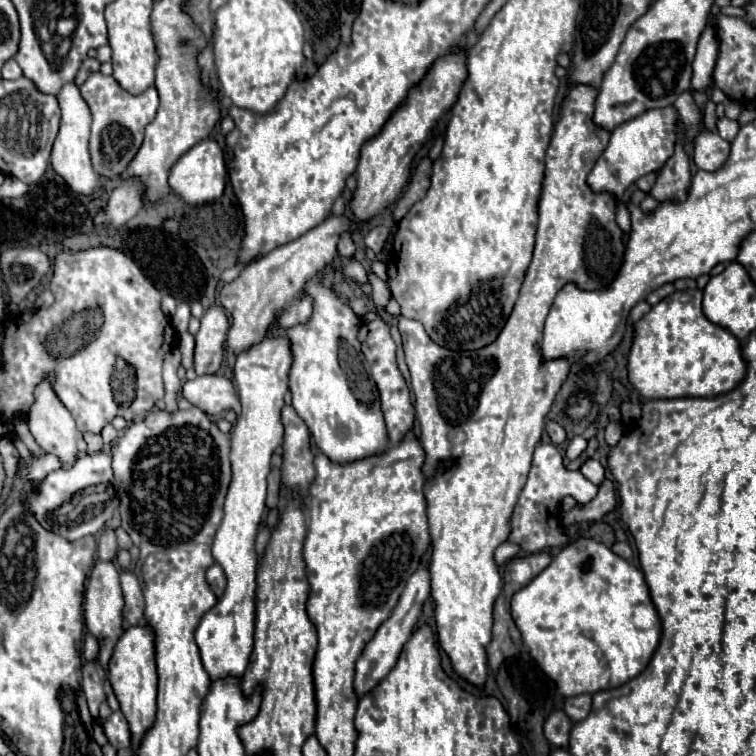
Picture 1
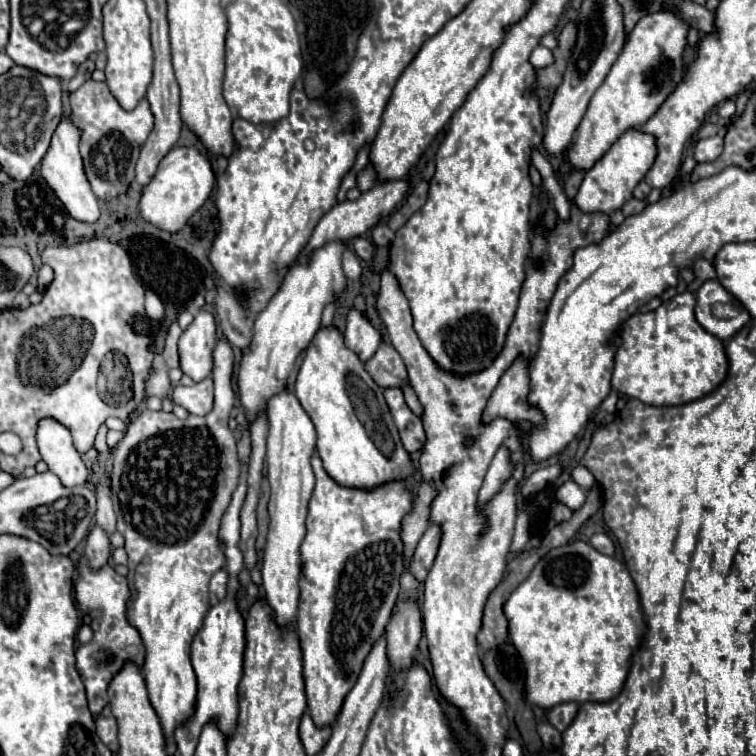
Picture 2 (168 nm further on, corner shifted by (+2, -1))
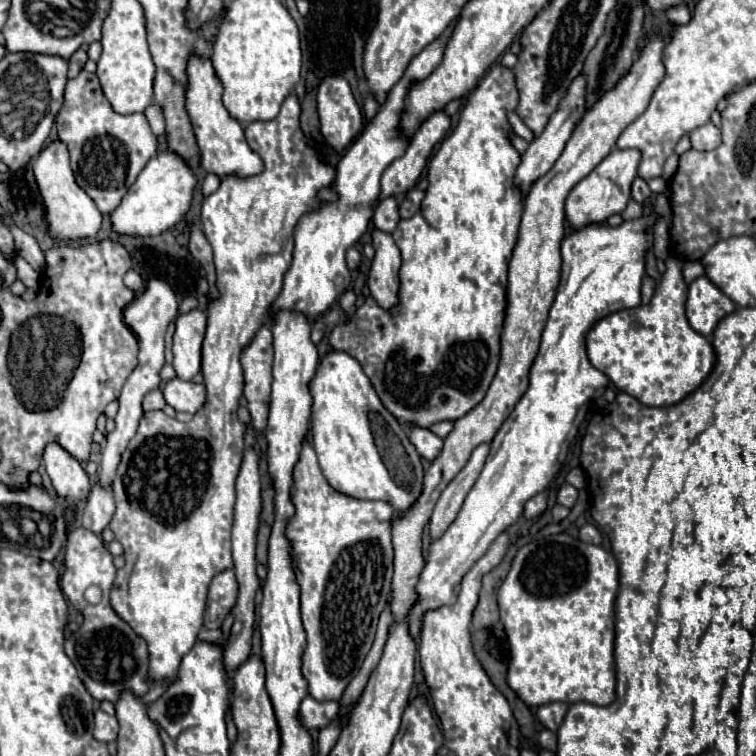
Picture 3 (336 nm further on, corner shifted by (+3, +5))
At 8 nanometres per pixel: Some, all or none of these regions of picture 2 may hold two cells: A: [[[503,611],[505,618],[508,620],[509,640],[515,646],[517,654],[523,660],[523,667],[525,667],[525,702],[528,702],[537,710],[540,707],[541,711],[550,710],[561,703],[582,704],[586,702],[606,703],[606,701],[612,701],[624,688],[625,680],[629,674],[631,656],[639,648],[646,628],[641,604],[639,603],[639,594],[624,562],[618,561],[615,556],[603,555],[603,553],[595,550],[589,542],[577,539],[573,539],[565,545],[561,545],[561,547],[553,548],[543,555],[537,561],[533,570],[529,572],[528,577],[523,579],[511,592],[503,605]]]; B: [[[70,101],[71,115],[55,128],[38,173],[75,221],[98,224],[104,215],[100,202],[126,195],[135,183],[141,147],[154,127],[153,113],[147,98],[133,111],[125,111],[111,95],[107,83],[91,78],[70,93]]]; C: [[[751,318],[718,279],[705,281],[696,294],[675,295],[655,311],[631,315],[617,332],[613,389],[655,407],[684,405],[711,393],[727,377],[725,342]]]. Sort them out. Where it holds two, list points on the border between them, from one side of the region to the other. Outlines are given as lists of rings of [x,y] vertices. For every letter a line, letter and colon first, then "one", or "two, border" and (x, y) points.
A: one
B: two, border (69, 118), (80, 132), (78, 150), (84, 175), (92, 193), (100, 201)
C: two, border (694, 294), (694, 318), (708, 332), (724, 342)

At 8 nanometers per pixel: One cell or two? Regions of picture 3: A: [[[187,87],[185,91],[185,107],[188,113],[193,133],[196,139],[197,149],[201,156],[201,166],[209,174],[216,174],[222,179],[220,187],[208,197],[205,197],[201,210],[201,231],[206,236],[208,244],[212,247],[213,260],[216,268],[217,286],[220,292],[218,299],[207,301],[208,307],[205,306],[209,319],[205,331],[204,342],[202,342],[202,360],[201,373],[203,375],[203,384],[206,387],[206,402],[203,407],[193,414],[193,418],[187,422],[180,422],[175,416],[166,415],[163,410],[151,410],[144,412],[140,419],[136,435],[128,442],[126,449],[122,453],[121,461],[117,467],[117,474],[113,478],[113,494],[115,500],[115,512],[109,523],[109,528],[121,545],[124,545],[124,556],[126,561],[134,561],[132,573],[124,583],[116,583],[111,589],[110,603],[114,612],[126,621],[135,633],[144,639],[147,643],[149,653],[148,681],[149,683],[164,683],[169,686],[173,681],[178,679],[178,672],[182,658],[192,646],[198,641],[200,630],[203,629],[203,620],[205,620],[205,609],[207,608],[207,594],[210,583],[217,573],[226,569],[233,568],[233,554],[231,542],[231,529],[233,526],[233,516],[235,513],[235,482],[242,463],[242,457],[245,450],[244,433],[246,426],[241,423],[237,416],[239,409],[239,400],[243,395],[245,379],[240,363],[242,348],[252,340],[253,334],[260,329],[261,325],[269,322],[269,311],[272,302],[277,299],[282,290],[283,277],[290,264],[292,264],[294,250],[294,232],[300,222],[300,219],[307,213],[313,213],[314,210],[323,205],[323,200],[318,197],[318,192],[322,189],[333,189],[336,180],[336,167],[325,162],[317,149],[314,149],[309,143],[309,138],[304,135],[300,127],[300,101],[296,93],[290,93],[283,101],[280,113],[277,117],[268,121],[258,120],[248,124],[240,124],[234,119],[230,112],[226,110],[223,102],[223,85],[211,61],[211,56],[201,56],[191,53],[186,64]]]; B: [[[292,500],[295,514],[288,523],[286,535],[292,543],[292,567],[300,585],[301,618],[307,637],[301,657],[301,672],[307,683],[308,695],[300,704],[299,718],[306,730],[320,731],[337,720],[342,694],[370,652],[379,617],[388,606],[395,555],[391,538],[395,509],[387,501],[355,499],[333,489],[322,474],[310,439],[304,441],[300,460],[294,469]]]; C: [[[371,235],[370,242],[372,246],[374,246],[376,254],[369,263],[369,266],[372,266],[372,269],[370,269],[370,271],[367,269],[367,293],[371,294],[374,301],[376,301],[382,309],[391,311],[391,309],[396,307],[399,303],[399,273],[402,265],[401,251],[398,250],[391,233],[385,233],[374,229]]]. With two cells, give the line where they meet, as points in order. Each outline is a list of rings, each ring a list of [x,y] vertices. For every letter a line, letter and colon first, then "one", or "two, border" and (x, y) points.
A: two, border (244, 125), (244, 138), (260, 158), (262, 169), (245, 177), (226, 174), (221, 178)
B: two, border (308, 695), (317, 700), (336, 700), (338, 702)
C: one

